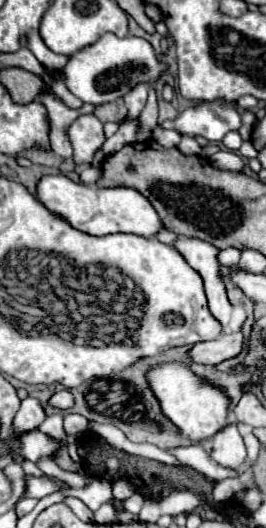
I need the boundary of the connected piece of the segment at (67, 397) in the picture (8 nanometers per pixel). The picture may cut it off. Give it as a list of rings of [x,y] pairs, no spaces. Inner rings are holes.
[[[68,389],[56,391],[50,399],[48,399],[48,407],[54,407],[58,411],[70,411],[74,407],[74,395]]]

